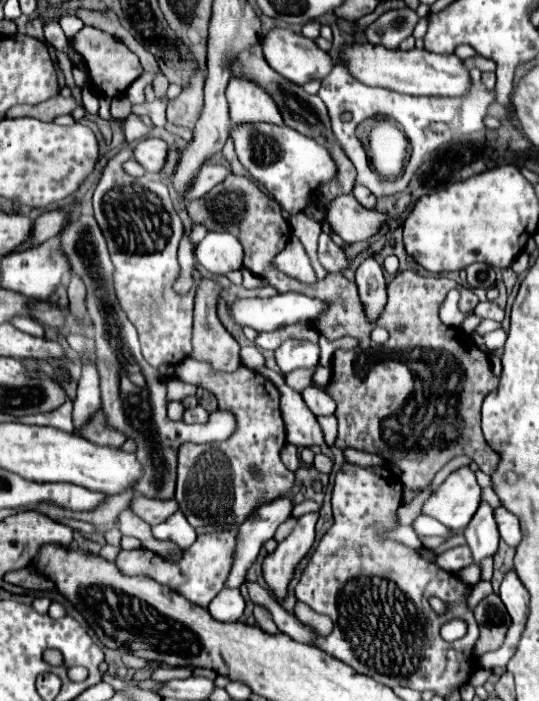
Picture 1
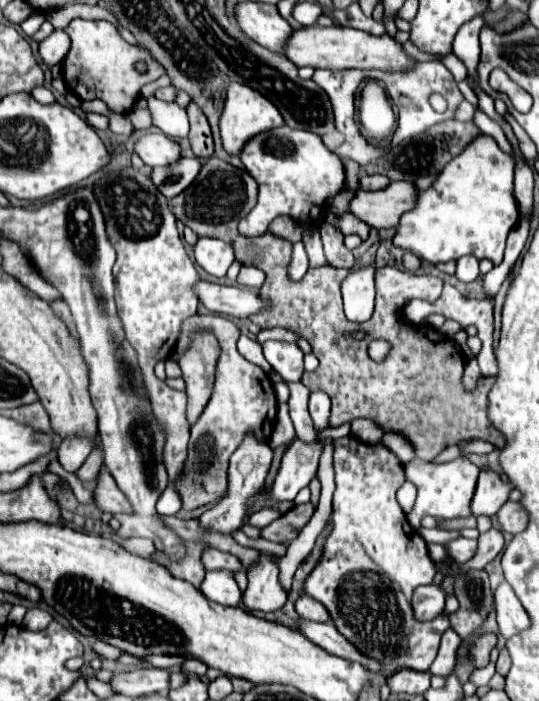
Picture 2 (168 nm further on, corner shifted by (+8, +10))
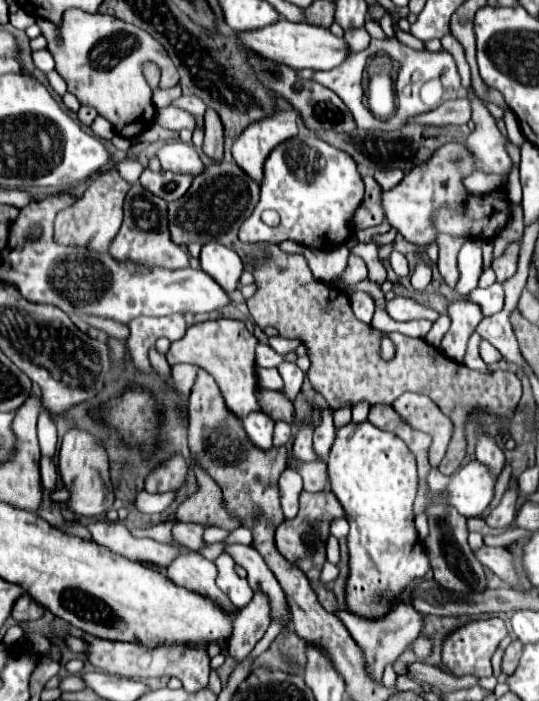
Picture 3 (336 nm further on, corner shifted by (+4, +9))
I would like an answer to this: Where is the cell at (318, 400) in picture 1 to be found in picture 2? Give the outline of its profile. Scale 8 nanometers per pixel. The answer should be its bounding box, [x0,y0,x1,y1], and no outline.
[310,392,330,430]

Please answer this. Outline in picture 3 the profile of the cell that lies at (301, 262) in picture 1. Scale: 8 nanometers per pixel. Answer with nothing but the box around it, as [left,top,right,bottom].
[304,245,348,283]

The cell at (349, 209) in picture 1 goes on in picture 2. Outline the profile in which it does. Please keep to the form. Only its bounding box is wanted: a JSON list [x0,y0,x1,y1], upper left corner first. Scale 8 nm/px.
[350,180,418,228]

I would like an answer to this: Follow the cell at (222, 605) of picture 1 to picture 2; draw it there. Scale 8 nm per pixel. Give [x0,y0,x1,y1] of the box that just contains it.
[200,570,242,606]

